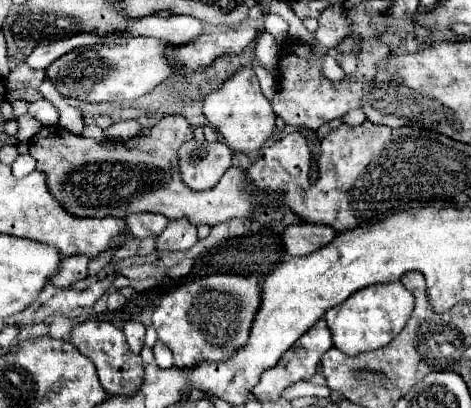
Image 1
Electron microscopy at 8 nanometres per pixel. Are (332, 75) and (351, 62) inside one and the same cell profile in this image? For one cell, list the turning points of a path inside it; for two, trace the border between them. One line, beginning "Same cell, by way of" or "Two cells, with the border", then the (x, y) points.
Two cells, with the border (327, 54), (331, 55), (336, 60), (336, 62), (344, 70), (346, 76)

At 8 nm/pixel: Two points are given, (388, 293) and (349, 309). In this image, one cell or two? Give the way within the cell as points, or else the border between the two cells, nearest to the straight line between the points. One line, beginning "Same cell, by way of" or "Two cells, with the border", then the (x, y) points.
Same cell, by way of (367, 302)

